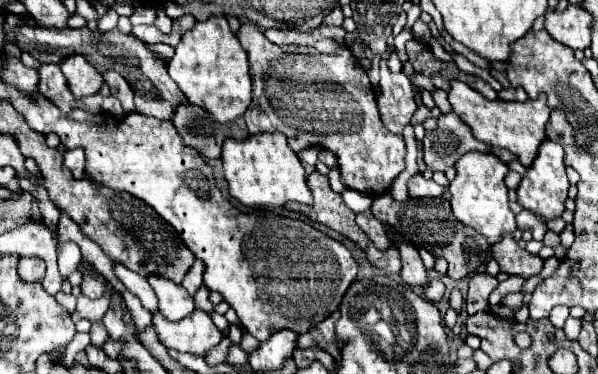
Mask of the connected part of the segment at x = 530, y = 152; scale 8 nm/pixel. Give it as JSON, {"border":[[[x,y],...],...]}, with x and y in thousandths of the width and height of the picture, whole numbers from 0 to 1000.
{"border":[[[758,219],[754,225],[754,246],[751,246],[751,273],[758,283],[758,299],[764,310],[771,310],[771,321],[778,321],[778,332],[784,332],[791,364],[818,390],[828,396],[844,396],[851,406],[858,406],[868,433],[885,449],[901,406],[901,385],[915,369],[911,353],[911,332],[918,326],[918,305],[921,294],[911,289],[911,251],[905,246],[905,257],[898,267],[878,267],[878,273],[841,273],[841,267],[814,267],[808,262],[801,246],[791,246],[791,235],[784,235],[774,219]]]}

